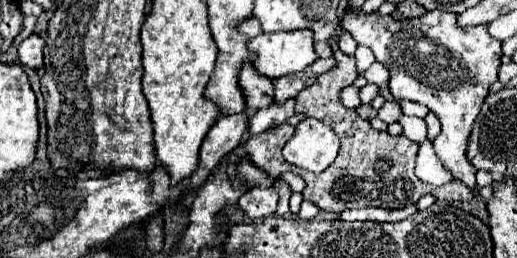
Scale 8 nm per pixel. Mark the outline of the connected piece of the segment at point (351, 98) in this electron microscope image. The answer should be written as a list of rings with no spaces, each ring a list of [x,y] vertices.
[[[347,86],[339,94],[341,94],[339,100],[341,100],[343,106],[349,106],[349,108],[357,108],[359,106],[359,90],[355,86]]]

